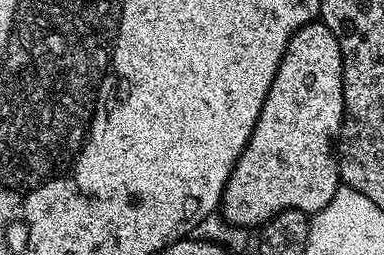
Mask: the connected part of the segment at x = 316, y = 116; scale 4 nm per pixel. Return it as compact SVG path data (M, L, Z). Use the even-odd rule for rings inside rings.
M302 25L289 39L253 135L229 175L221 202L224 220L229 225L259 227L286 209L299 209L308 215L324 209L341 187L333 148L341 126L341 47L327 25Z

